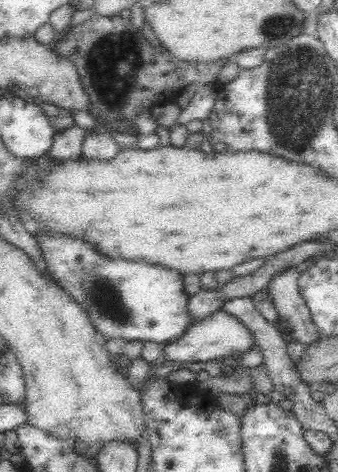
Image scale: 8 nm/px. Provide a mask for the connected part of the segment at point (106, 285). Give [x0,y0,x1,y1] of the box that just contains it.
[37,232,194,343]

